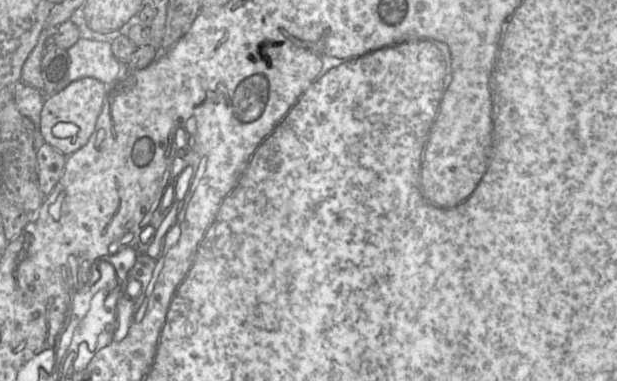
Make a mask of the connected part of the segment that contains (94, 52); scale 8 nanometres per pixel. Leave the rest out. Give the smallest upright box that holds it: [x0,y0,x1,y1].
[67,37,125,86]

